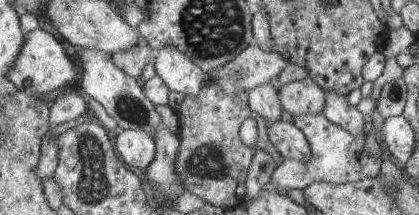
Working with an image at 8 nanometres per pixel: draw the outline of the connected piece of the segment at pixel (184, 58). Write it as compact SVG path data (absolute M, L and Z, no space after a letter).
M164 46L156 56L154 67L172 91L184 96L197 96L207 76L204 70L180 48Z

